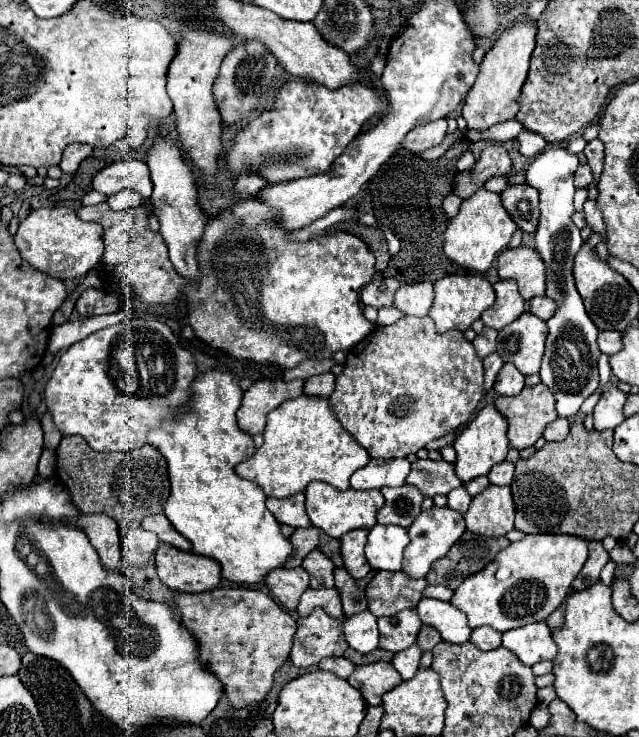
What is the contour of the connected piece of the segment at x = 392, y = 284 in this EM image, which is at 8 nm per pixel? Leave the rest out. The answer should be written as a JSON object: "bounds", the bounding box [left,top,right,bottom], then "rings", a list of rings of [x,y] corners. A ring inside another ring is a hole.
{"bounds":[360,277,400,309],"rings":[[[390,277],[370,281],[370,285],[364,285],[364,289],[360,291],[360,301],[362,305],[372,305],[376,309],[390,307],[394,303],[394,293],[398,287],[400,283]]]}

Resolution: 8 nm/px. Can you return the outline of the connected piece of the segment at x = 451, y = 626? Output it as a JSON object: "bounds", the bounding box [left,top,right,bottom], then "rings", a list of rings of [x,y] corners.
{"bounds":[416,597,472,645],"rings":[[[422,597],[422,601],[416,605],[416,611],[422,623],[432,625],[440,631],[444,641],[460,645],[470,639],[472,629],[468,621],[464,613],[460,613],[460,609],[456,609],[452,603],[432,599],[432,597]]]}

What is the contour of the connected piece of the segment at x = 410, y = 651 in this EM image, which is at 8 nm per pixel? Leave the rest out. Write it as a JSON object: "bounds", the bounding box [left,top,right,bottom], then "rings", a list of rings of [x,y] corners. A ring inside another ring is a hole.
{"bounds":[392,645,422,681],"rings":[[[412,645],[412,647],[396,653],[392,659],[392,665],[406,681],[406,679],[412,679],[416,675],[418,665],[420,665],[420,657],[422,657],[422,651],[418,649],[418,645]]]}

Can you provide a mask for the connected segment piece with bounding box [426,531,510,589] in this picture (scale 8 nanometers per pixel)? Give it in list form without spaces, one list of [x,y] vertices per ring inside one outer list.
[[[466,531],[460,541],[452,545],[448,557],[440,557],[440,561],[432,565],[426,581],[430,585],[446,585],[450,589],[458,589],[460,581],[484,569],[508,543],[510,541],[506,537],[484,537]]]

